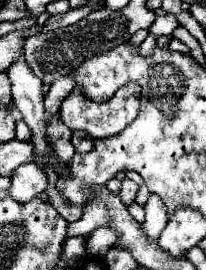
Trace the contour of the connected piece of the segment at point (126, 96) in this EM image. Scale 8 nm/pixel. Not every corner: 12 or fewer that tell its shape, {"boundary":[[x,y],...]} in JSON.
{"boundary":[[138,84],[121,87],[109,101],[73,89],[59,115],[71,131],[103,139],[137,117]]}

